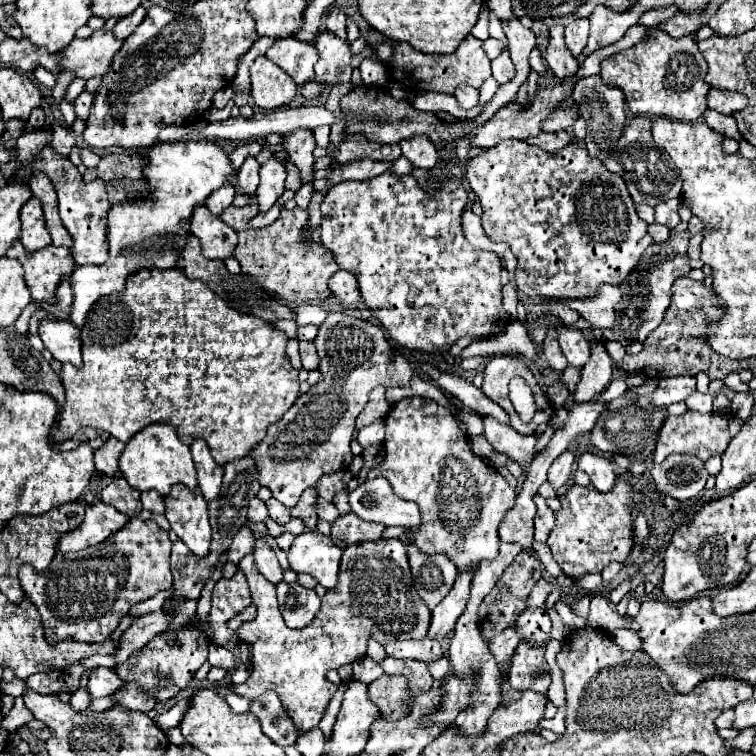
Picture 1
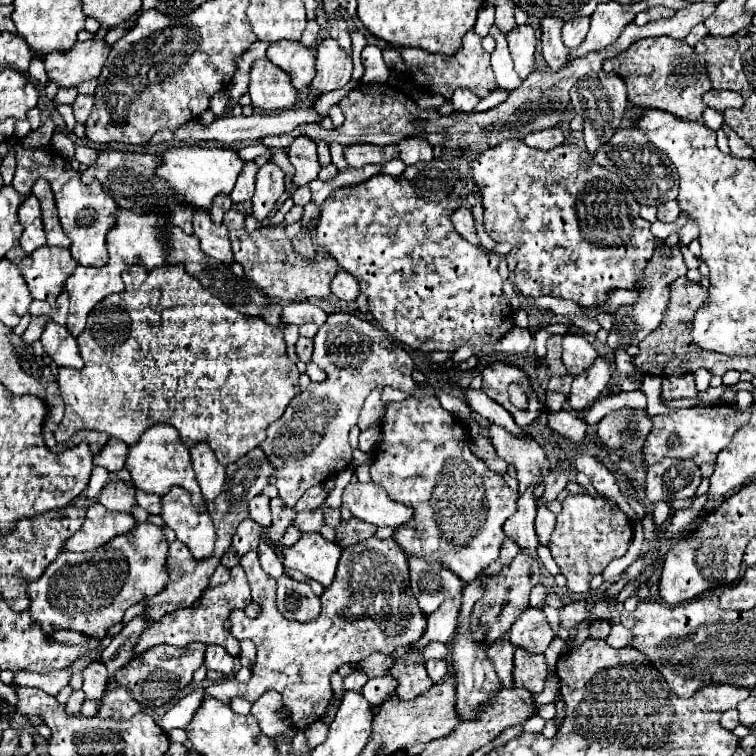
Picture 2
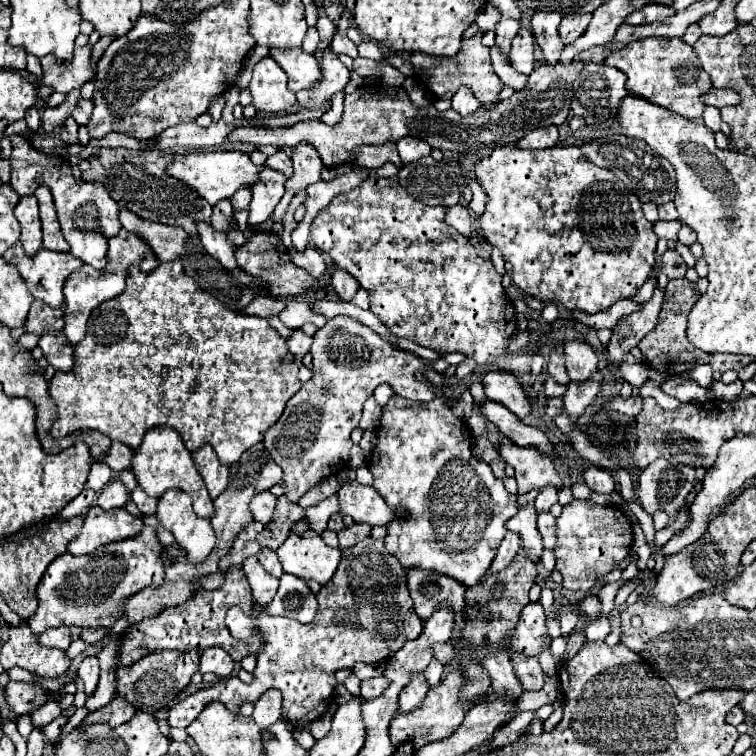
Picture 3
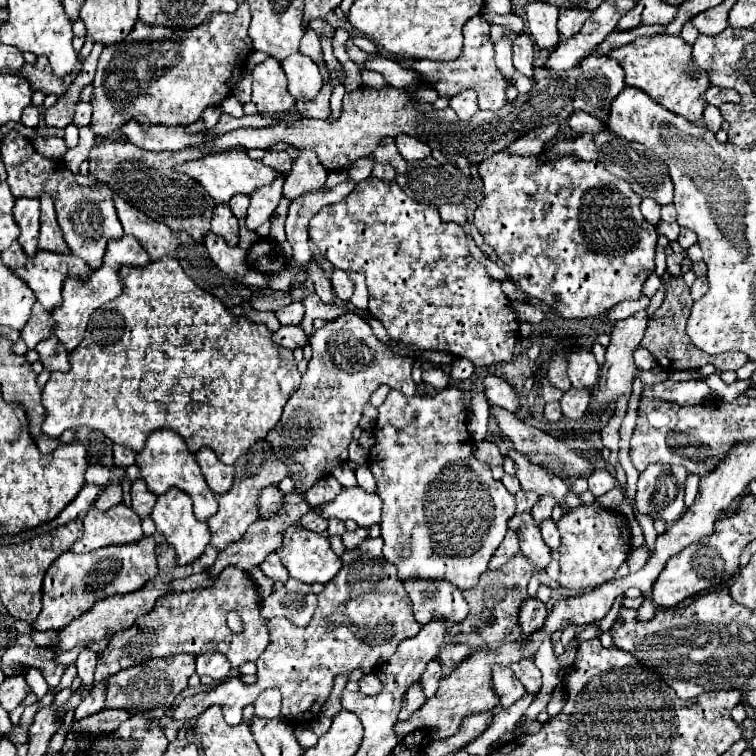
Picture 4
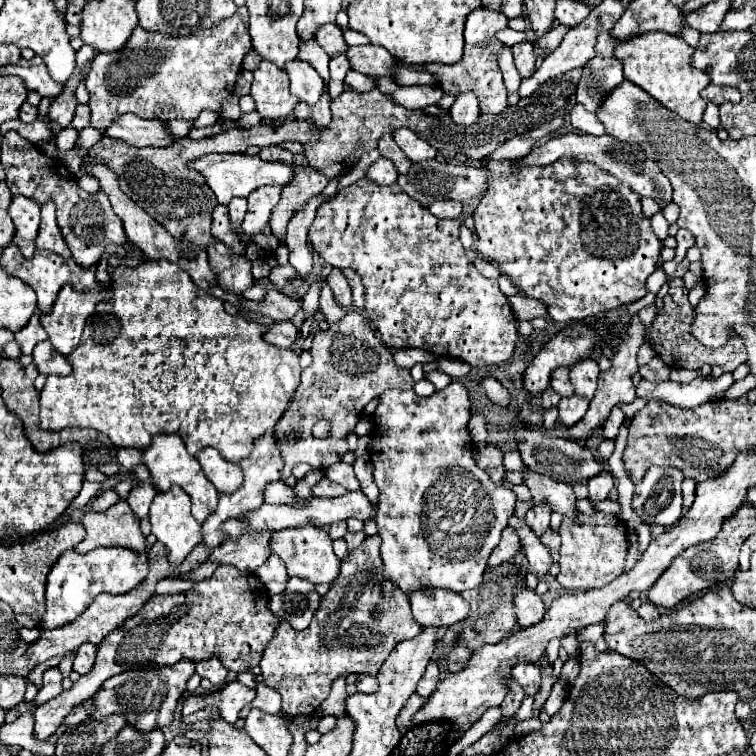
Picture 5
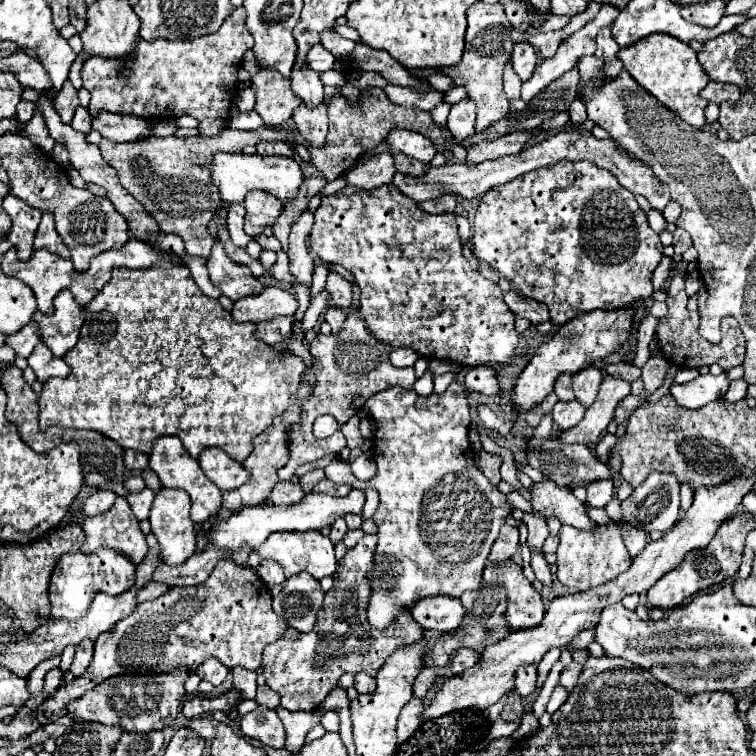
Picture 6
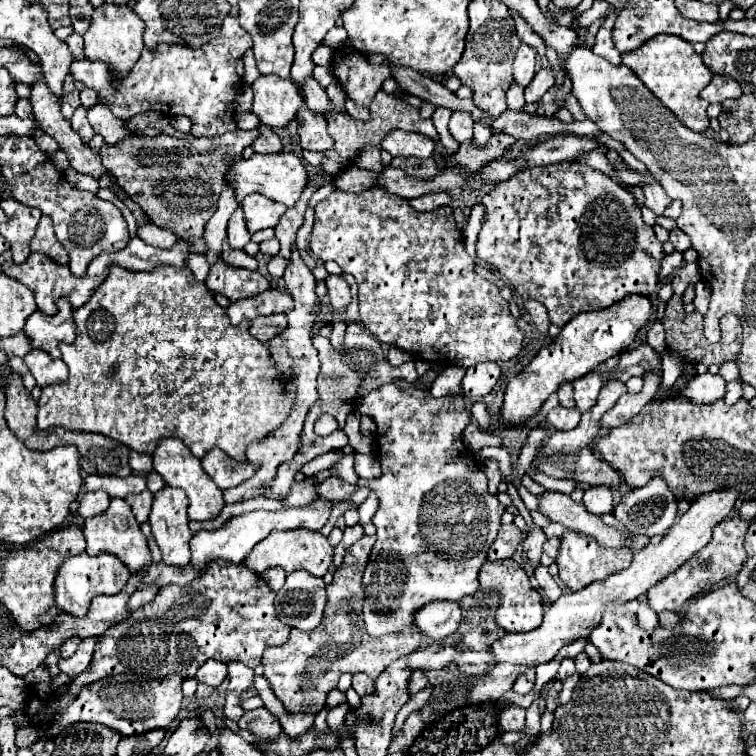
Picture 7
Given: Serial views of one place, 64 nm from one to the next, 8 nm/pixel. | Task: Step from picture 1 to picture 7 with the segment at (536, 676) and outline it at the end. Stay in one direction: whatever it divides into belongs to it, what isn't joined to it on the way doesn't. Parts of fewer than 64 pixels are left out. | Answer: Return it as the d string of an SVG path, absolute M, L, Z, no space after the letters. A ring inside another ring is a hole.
M526 670L516 678L512 690L518 694L528 694L532 688L534 688L534 670Z

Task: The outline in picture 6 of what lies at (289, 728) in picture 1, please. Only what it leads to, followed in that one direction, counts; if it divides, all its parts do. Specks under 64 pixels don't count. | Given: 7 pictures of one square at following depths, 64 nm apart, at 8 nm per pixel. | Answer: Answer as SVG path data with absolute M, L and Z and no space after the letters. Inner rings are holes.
M266 684L258 686L258 694L256 694L254 700L258 702L258 706L264 706L268 710L276 710L278 704L280 704L280 696L272 688L268 688Z

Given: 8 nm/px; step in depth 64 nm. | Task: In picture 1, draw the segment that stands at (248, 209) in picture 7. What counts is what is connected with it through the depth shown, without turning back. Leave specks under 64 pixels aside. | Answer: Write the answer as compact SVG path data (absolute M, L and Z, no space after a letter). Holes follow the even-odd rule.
M270 156L260 168L260 184L256 190L260 212L268 212L270 206L284 194L284 180L286 180L284 160Z

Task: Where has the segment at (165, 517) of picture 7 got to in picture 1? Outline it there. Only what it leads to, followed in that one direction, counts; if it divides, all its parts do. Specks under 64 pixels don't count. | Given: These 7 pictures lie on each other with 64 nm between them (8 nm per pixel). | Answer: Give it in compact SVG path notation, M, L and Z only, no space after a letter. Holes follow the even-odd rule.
M174 484L172 492L166 496L166 512L172 530L178 534L178 538L200 558L204 558L210 552L210 540L212 540L212 528L208 522L208 502L204 500L202 492L198 488L190 490L184 484Z

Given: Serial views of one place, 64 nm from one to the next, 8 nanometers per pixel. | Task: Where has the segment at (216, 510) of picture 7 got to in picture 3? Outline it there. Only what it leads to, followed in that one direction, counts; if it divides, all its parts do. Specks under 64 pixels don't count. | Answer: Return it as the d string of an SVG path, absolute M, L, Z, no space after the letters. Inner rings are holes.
M156 426L156 428L148 430L146 436L142 438L142 444L134 450L130 470L134 472L134 476L138 480L138 486L148 496L160 498L166 492L166 488L180 488L180 490L184 490L192 496L194 512L200 518L210 518L212 516L212 498L208 496L208 490L204 488L204 482L200 480L200 474L194 468L192 454L186 450L180 434L174 428Z

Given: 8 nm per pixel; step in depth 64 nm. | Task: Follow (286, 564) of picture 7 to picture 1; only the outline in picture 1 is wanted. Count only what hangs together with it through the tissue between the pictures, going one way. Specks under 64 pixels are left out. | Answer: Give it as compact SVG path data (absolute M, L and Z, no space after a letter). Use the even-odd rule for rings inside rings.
M304 532L294 538L288 550L288 562L294 572L306 572L324 588L338 584L338 566L342 550L320 532Z

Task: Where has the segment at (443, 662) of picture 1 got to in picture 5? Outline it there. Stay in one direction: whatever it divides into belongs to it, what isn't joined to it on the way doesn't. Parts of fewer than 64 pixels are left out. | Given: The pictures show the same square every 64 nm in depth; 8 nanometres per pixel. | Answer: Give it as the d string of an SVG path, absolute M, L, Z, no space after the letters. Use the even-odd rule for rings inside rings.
M430 662L424 676L420 678L420 684L416 688L416 692L424 698L430 698L432 692L436 690L436 684L438 684L438 678L440 678L440 670L438 670L438 664L436 662Z

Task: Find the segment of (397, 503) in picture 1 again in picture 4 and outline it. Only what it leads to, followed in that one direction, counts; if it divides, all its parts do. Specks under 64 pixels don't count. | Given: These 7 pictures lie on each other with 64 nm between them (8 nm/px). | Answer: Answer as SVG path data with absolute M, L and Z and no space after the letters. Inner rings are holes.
M342 488L334 502L324 504L322 516L338 518L338 520L354 520L358 526L374 526L380 524L382 516L382 500L378 494L356 488Z

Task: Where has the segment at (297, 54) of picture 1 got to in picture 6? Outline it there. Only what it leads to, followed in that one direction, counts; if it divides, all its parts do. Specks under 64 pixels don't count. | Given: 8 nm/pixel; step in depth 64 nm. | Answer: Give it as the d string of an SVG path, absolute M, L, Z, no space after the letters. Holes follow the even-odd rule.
M294 64L290 72L290 82L292 82L292 92L302 98L302 102L308 108L314 108L316 104L324 102L324 92L322 92L322 80L320 74L314 72L310 66L298 66Z

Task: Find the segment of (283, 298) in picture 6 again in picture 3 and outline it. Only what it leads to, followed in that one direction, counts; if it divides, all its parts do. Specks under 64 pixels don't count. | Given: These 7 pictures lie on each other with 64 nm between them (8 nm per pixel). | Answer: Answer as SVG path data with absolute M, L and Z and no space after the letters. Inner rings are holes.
M290 300L286 304L286 308L280 312L280 320L290 328L302 328L306 322L312 322L318 328L322 328L326 324L326 318L312 312L308 302L298 302L298 300Z

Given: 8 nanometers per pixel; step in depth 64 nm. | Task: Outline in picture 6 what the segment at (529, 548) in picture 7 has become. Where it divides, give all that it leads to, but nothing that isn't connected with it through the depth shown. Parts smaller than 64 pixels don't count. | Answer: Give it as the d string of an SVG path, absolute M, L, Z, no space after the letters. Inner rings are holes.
M532 510L532 512L526 512L522 520L528 526L528 546L530 548L542 548L546 536L548 536L546 518L540 512Z

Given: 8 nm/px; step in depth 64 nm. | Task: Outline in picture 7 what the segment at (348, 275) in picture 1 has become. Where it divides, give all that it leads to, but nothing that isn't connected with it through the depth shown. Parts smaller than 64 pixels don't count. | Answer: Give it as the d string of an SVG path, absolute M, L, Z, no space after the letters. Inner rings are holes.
M330 274L326 278L326 286L328 286L328 300L332 304L334 310L344 312L346 306L350 304L350 286L342 276L334 276Z

